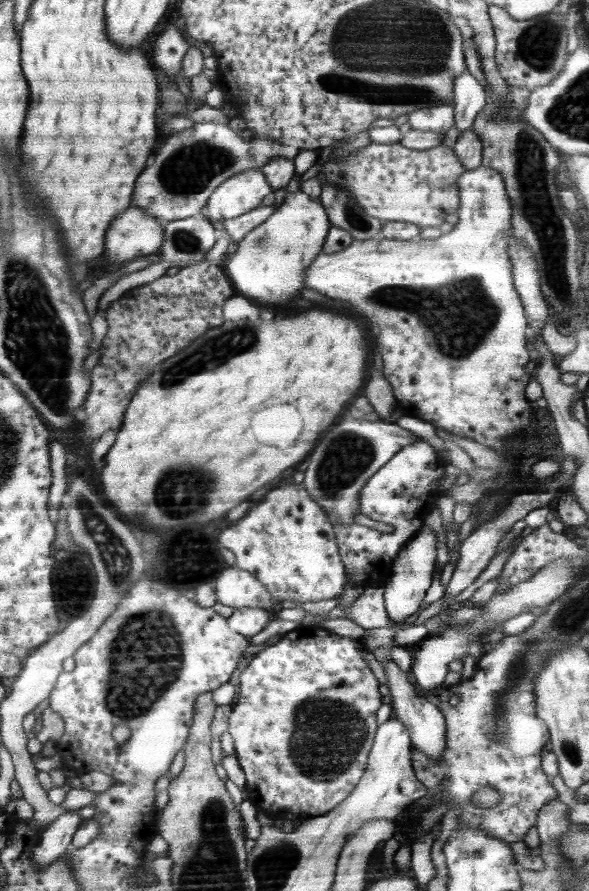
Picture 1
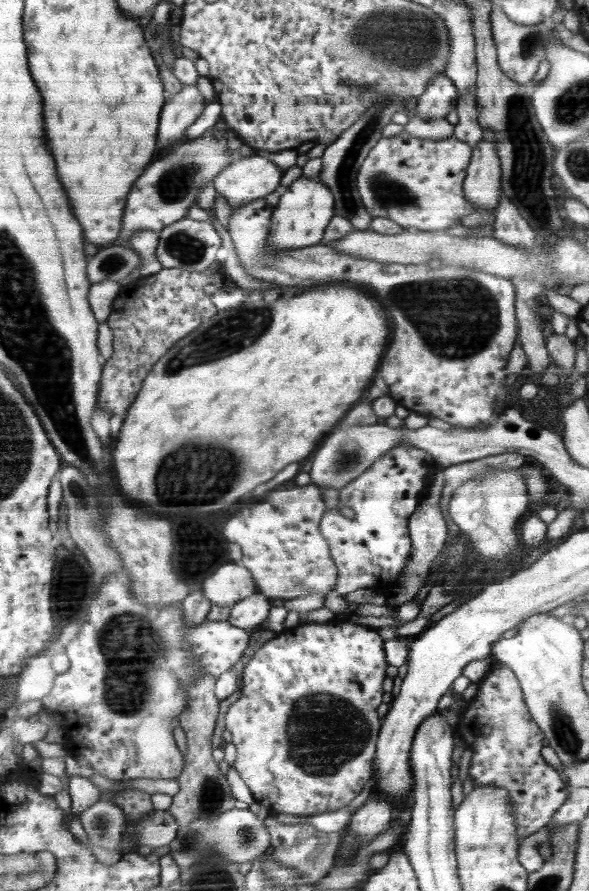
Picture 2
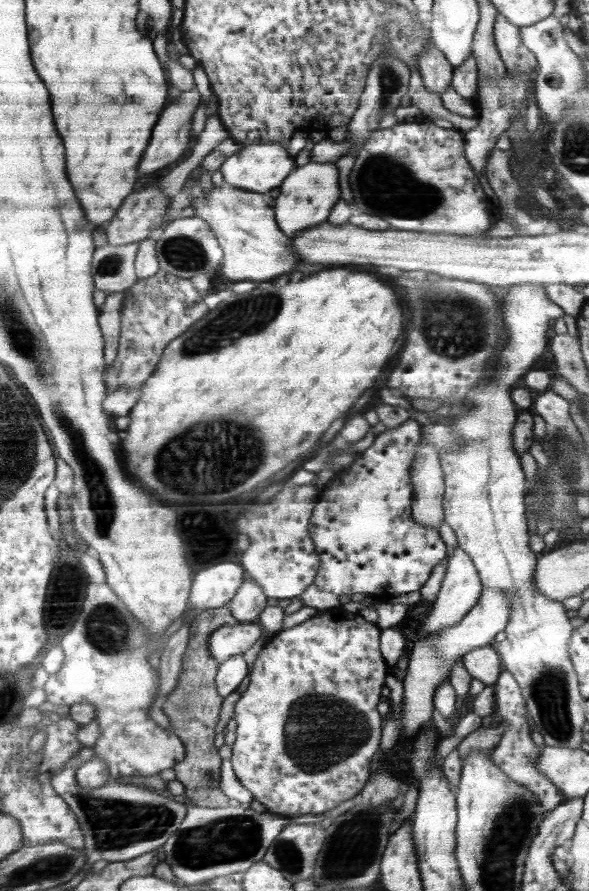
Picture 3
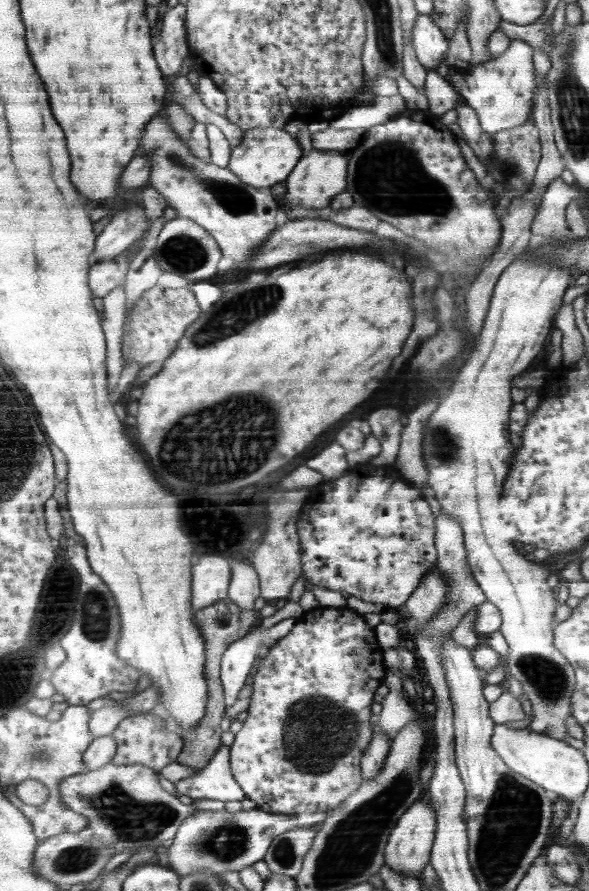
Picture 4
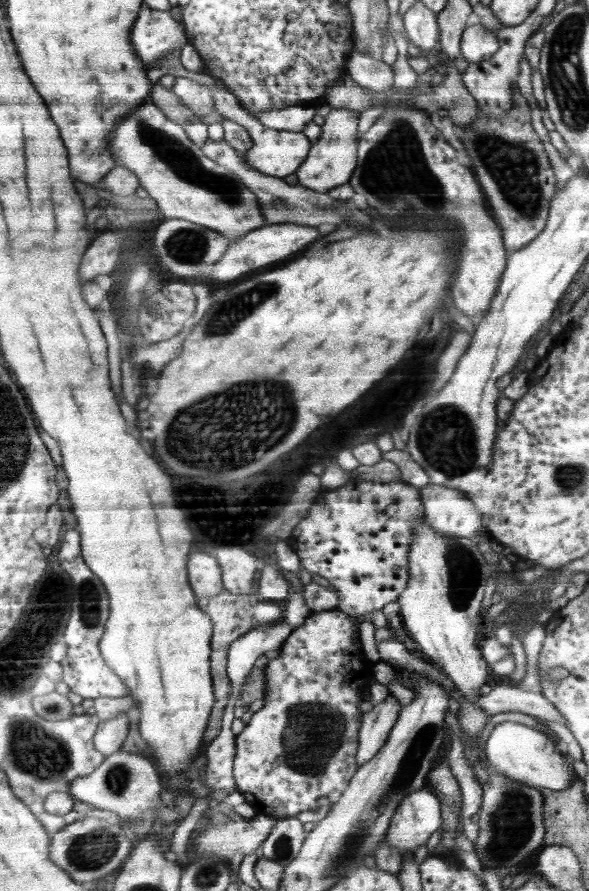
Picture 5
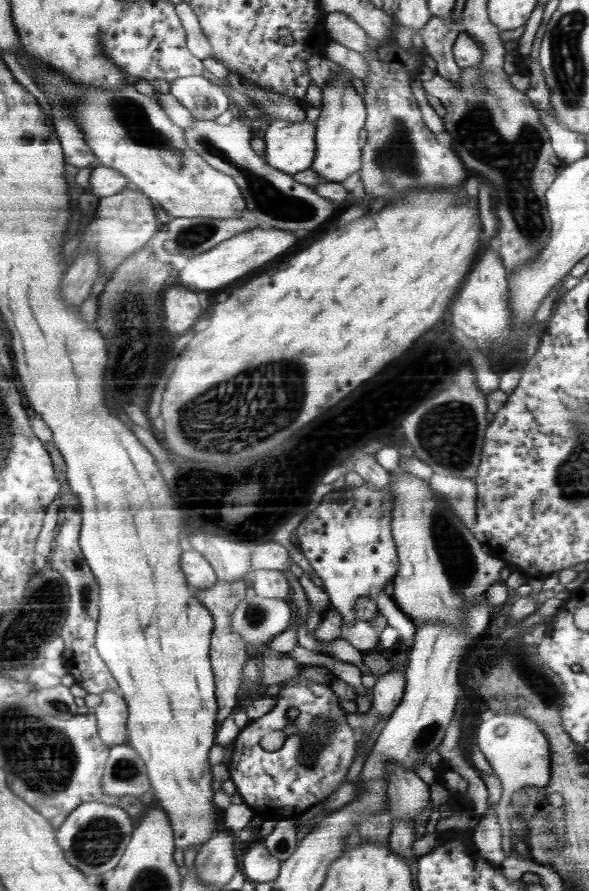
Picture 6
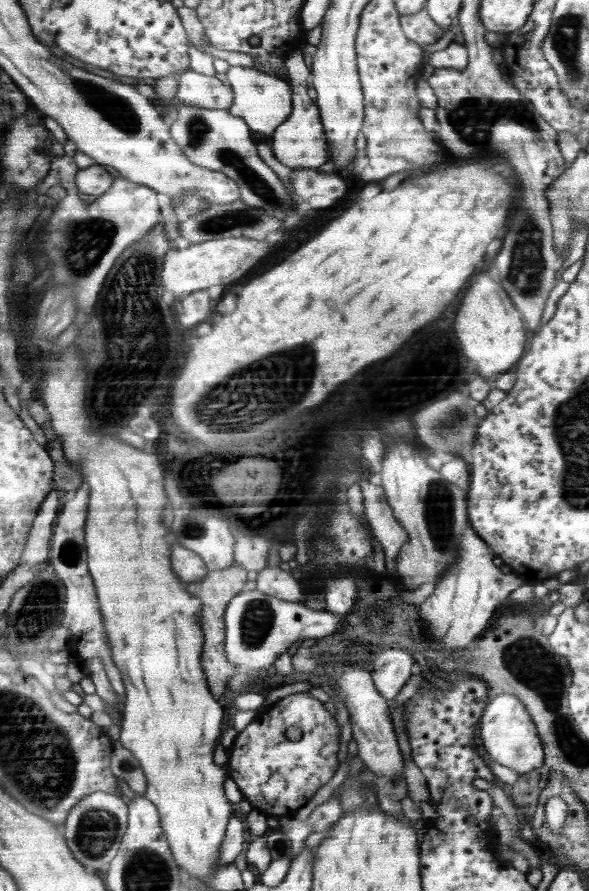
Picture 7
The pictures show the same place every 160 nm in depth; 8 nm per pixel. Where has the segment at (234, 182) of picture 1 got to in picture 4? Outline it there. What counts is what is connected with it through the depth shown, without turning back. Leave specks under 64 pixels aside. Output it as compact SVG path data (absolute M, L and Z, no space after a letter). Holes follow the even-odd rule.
M257 126L247 130L241 143L232 149L227 168L234 171L240 180L249 186L256 189L271 188L277 183L287 181L302 158L298 139L288 134L284 127Z

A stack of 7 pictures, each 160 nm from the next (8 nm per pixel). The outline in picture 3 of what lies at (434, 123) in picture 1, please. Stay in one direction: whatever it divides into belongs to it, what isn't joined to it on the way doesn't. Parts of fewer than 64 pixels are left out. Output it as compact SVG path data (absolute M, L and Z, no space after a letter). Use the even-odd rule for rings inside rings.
M433 44L421 54L418 68L428 92L440 95L451 87L455 68Z

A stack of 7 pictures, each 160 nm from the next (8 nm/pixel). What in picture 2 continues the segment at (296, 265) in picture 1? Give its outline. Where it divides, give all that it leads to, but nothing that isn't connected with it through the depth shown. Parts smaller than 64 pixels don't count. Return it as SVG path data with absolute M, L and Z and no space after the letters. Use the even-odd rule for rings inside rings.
M301 176L282 190L280 202L274 207L268 247L271 250L292 250L319 245L323 241L327 226L336 215L335 210L335 196L331 188L320 178L308 179Z

